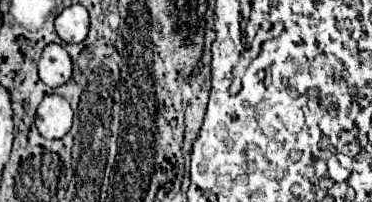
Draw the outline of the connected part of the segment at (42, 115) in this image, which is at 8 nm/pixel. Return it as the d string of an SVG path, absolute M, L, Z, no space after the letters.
M47 95L37 107L35 125L45 139L61 139L71 129L73 111L59 95Z

